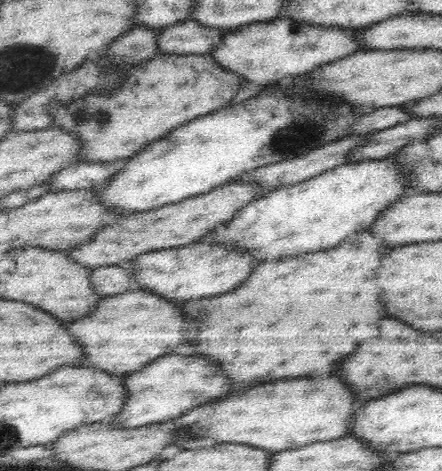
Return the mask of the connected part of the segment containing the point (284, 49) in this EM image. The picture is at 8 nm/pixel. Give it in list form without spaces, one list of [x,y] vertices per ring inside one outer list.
[[[282,17],[230,31],[209,54],[217,65],[244,77],[247,82],[245,94],[251,96],[267,85],[278,84],[286,87],[294,83],[296,78],[316,70],[318,66],[330,64],[360,51],[358,36],[358,29],[320,27]]]

